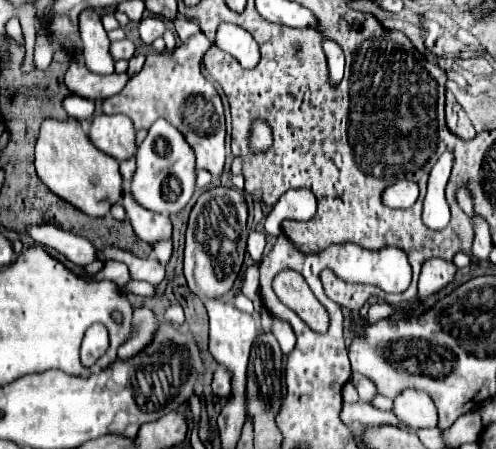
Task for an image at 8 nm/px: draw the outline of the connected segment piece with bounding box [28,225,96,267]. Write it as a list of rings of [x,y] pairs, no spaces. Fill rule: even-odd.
[[[34,225],[28,229],[28,235],[42,247],[50,247],[62,253],[68,261],[84,267],[96,261],[96,249],[84,237],[78,237],[70,231],[64,231],[56,225]]]

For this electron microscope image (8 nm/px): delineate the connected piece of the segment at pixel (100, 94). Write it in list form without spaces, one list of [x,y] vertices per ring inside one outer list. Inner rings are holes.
[[[74,55],[74,63],[70,63],[68,71],[66,71],[66,77],[64,77],[64,83],[66,87],[80,95],[80,97],[86,97],[86,99],[106,99],[106,97],[112,97],[116,93],[120,93],[124,89],[128,81],[128,75],[122,73],[112,73],[112,75],[106,75],[106,77],[100,77],[92,71],[88,71],[84,67],[84,61],[82,61],[82,55]]]

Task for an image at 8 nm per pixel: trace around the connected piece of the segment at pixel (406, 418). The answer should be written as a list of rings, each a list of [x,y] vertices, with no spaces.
[[[406,389],[394,399],[394,413],[410,427],[436,427],[436,407],[424,391]]]

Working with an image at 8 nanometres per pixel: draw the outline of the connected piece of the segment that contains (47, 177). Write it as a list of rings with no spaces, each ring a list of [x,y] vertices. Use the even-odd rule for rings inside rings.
[[[46,119],[42,123],[36,143],[36,173],[52,193],[90,217],[104,217],[110,211],[110,205],[122,197],[118,161],[96,149],[84,125],[76,119]]]

